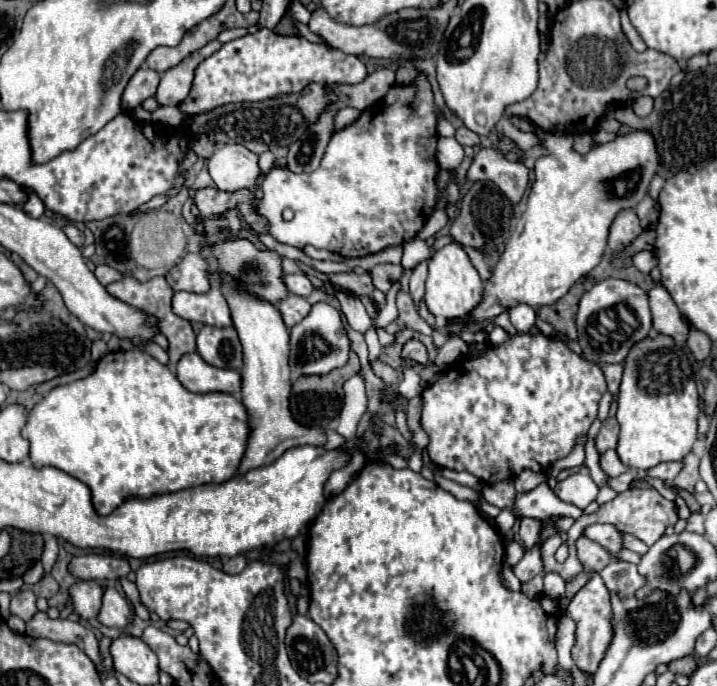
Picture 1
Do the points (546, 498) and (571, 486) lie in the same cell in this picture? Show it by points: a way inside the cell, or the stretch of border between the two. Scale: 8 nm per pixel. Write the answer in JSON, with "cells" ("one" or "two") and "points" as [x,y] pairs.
{"cells":"two","points":[[554,490],[555,494],[562,501],[574,504],[583,511]]}

